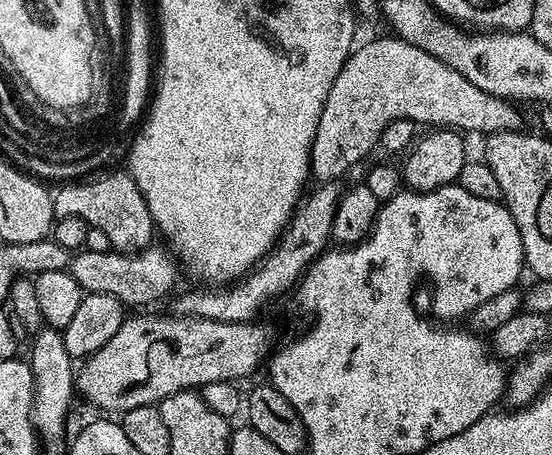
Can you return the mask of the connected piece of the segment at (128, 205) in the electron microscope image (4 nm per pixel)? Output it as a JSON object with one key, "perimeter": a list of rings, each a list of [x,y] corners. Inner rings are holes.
{"perimeter":[[[127,170],[108,171],[105,175],[100,175],[97,179],[88,179],[85,183],[81,181],[68,181],[64,187],[55,188],[52,204],[56,210],[57,219],[62,217],[82,217],[87,221],[89,227],[97,227],[106,232],[106,237],[110,237],[110,245],[117,251],[131,253],[133,251],[142,251],[153,242],[154,224],[150,217],[150,209],[146,205],[146,197],[138,189],[138,185],[133,181],[131,174]]]}

